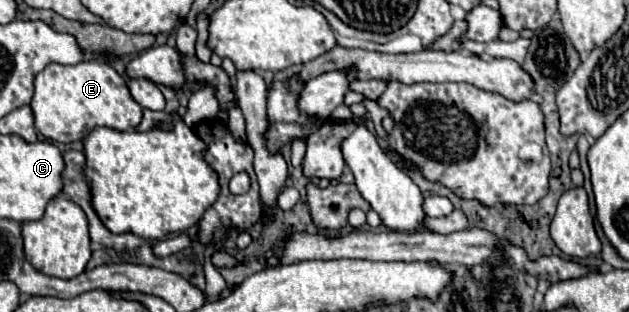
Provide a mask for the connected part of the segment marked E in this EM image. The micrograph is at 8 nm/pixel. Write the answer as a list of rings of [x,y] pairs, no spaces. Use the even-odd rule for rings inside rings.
[[[85,60],[73,66],[49,64],[35,78],[35,96],[31,100],[31,108],[35,114],[35,128],[49,140],[55,142],[77,142],[83,140],[93,128],[107,126],[113,130],[133,130],[139,126],[143,118],[143,108],[133,100],[127,80],[115,72],[113,66],[99,60]]]

